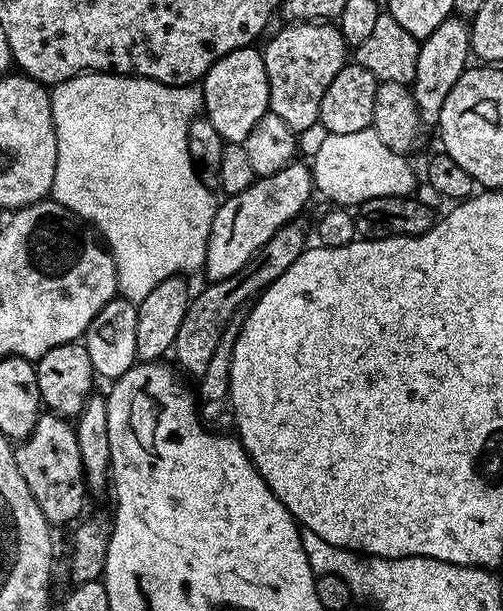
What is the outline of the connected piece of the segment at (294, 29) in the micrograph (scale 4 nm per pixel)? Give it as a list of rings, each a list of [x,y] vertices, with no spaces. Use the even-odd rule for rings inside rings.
[[[328,21],[294,22],[263,46],[265,71],[269,85],[269,110],[292,130],[304,132],[319,122],[319,104],[327,84],[347,65],[347,47],[340,29]]]

